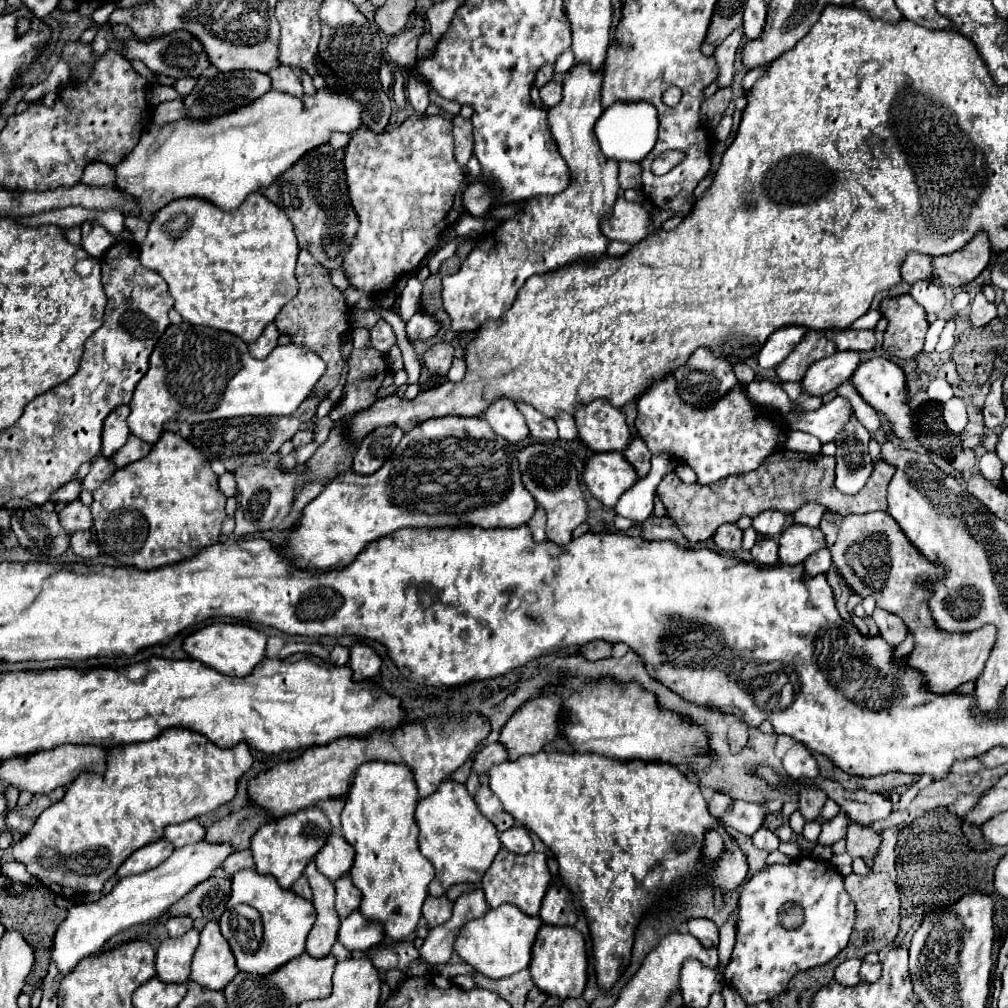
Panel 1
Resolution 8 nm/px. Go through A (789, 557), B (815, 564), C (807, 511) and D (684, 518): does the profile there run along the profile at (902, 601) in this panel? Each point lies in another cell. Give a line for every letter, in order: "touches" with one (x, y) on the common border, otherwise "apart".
A: touches (824, 536)
B: touches (830, 554)
C: touches (821, 518)
D: touches (855, 514)

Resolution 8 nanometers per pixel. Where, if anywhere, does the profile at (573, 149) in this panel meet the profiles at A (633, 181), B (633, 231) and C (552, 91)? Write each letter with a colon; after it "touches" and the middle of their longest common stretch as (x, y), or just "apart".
A: touches (618, 174)
B: touches (603, 216)
C: touches (561, 97)

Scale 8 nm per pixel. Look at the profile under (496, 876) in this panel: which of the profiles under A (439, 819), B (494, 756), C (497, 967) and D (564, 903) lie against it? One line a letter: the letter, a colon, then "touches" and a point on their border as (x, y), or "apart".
A: touches (490, 865)
B: apart
C: touches (514, 906)
D: touches (542, 898)

